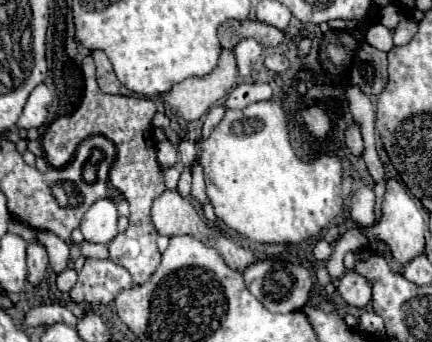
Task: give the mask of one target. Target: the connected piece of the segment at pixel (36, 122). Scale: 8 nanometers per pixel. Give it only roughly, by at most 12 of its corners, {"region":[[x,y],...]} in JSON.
{"region":[[38,84],[20,114],[20,128],[40,128],[53,102],[49,87]]}

